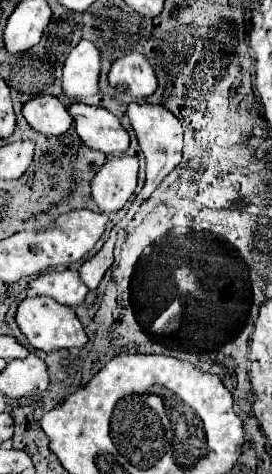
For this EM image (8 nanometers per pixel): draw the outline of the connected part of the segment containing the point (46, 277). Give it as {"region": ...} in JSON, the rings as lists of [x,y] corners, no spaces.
{"region":[[[77,270],[47,272],[29,282],[31,296],[49,296],[69,308],[83,304],[87,292],[89,292],[89,288],[79,280]]]}

